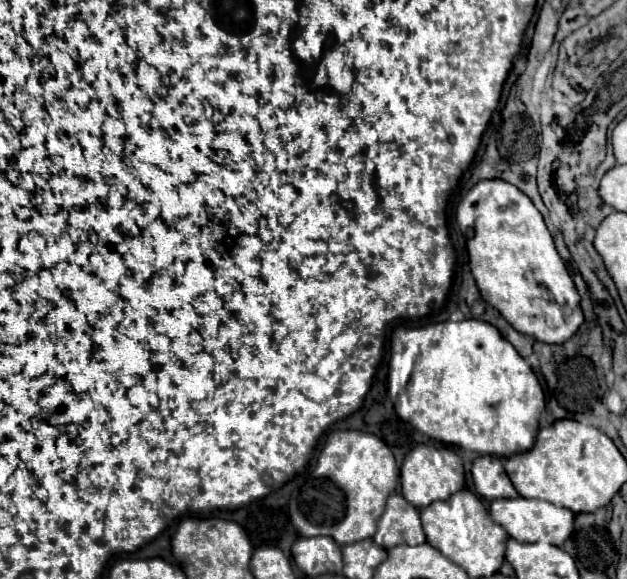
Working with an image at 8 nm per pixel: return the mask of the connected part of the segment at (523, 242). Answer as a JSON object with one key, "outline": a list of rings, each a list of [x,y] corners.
{"outline":[[[486,179],[476,183],[468,193],[466,199],[476,199],[472,205],[478,205],[480,213],[476,217],[474,229],[476,235],[468,241],[468,257],[470,257],[470,271],[476,279],[476,285],[482,293],[482,299],[498,309],[502,317],[520,333],[534,337],[542,343],[564,343],[568,341],[578,327],[584,321],[582,309],[580,309],[580,297],[576,291],[576,285],[572,281],[568,267],[563,259],[560,259],[552,235],[546,229],[546,223],[540,215],[540,211],[534,207],[534,203],[514,185],[502,179]]]}

